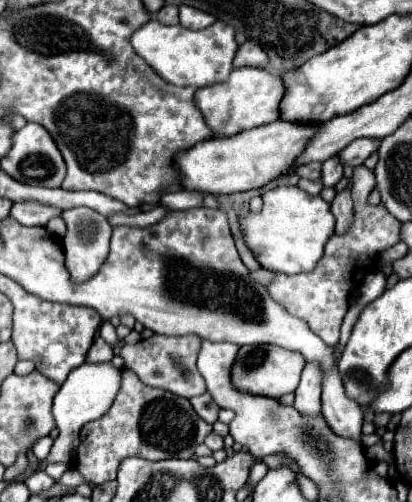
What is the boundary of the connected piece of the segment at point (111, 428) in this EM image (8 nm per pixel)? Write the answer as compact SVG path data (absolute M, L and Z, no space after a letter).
M122 367L120 391L104 417L86 423L80 431L80 445L76 451L76 469L86 481L100 485L116 479L118 465L124 457L144 457L150 461L162 459L190 459L206 435L212 431L204 419L196 415L190 401L168 393L164 389L146 387L132 369Z

